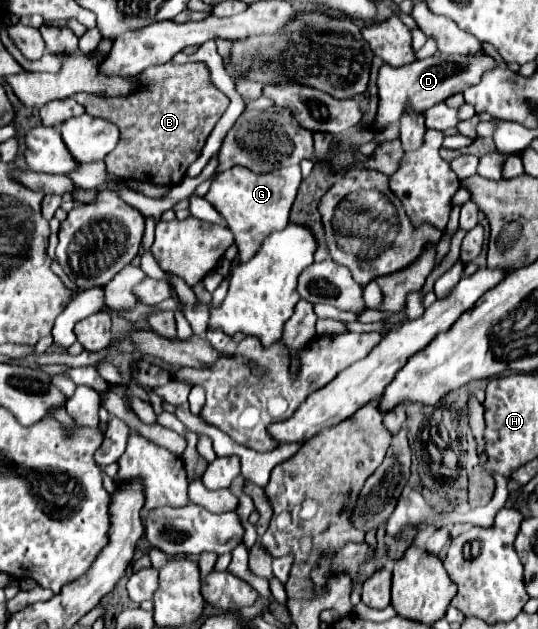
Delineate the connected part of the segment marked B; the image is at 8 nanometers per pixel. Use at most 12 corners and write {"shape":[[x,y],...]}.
{"shape":[[200,62],[74,98],[120,130],[108,174],[170,188],[230,100]]}

